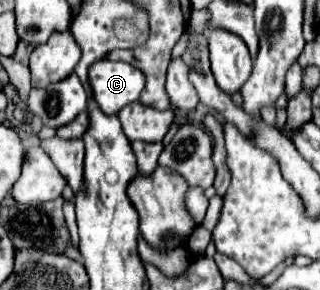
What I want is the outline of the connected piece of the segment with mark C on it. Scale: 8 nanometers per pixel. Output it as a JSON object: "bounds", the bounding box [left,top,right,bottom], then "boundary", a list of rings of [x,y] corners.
{"bounds":[89,60,145,114],"boundary":[[[99,60],[89,68],[93,98],[105,114],[119,114],[121,108],[139,100],[145,76],[129,62]]]}

